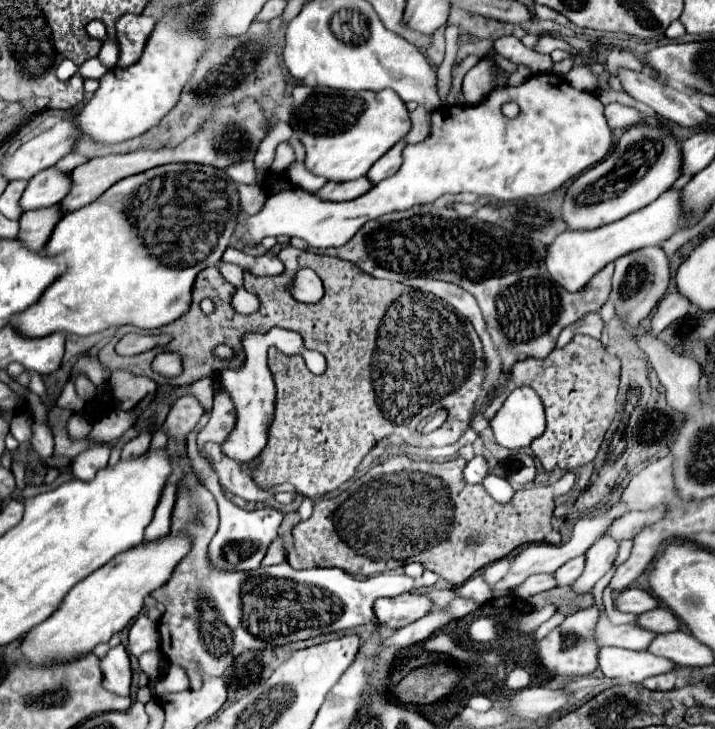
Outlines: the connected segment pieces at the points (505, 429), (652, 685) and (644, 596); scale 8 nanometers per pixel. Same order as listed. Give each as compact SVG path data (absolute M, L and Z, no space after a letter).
M516 388L490 420L496 442L504 448L530 446L544 432L544 408L532 388Z
M666 672L666 674L660 674L660 676L652 676L652 678L644 680L642 684L648 690L672 690L674 688L674 682L676 682L674 672Z
M626 588L614 598L614 608L618 612L642 614L642 612L654 610L656 606L658 606L658 600L640 588Z

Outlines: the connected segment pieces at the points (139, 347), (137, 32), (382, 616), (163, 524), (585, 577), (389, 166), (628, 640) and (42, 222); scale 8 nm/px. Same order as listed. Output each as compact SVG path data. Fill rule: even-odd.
M126 334L118 346L116 352L120 356L136 356L140 352L152 350L156 346L166 346L170 342L168 334L156 334L156 336L144 336L144 334Z
M126 14L116 24L116 38L120 42L120 58L118 68L128 68L130 64L138 62L142 50L156 28L156 20L144 14Z
M400 594L394 598L378 598L374 602L374 616L382 628L398 630L428 614L432 602L422 594Z
M168 484L164 488L154 512L152 524L148 524L148 528L144 532L144 542L154 542L154 540L160 540L170 534L170 514L172 514L172 506L174 506L174 498L176 498L176 488L178 488L178 484Z
M602 536L594 546L586 552L586 568L584 572L572 582L572 590L576 594L588 594L592 586L612 568L612 562L618 554L618 542Z
M400 140L396 146L392 146L380 160L376 160L376 164L372 164L372 168L368 170L366 178L372 180L372 184L378 184L384 178L392 176L402 164L402 156L400 154L402 154L404 146L406 146L406 140Z
M602 612L598 624L596 624L596 644L598 648L604 646L620 646L620 648L628 648L628 650L646 650L648 644L652 642L656 634L648 632L636 624L612 624L606 616L606 612Z
M56 206L50 208L40 208L40 210L30 210L20 216L20 232L18 240L34 252L40 252L50 238L56 222L60 220L60 212Z

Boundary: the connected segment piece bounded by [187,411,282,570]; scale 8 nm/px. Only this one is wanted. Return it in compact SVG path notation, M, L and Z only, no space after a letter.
M210 412L204 413L196 428L188 435L187 438L187 454L191 460L192 467L196 468L198 472L201 472L201 478L204 486L216 496L218 500L218 510L220 510L220 528L216 532L216 536L212 538L210 542L210 550L208 550L208 556L210 556L210 562L216 566L216 568L222 568L222 570L254 570L262 564L264 556L266 556L266 550L268 546L276 540L278 536L278 528L282 524L282 514L274 508L256 508L256 510L242 510L238 508L236 504L232 504L220 484L218 484L218 476L216 472L209 468L210 465L206 459L202 458L197 447L197 435L198 432L207 424Z

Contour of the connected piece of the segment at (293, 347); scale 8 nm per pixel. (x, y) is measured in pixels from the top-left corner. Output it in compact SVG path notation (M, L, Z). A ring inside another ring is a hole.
M274 327L266 334L246 334L244 336L244 350L246 350L246 364L240 370L222 370L218 384L230 394L230 400L236 410L236 424L230 436L220 444L222 452L238 462L252 462L268 440L268 426L274 412L274 382L272 374L266 364L266 350L275 346L280 352L288 356L300 355L304 358L306 349L301 336L293 331Z

